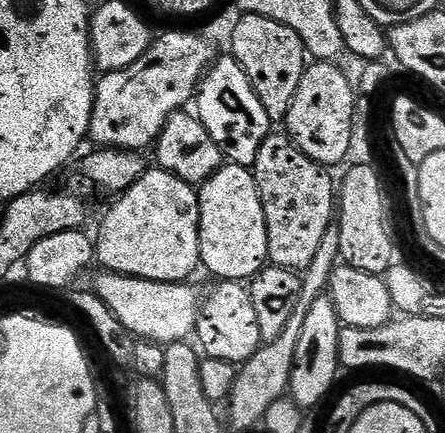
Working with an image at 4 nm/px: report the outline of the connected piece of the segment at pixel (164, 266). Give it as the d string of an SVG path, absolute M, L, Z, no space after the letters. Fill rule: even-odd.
M159 168L145 169L143 176L132 185L123 194L115 199L116 202L108 210L108 215L104 218L104 223L100 226L100 235L94 238L94 258L97 263L101 262L101 267L107 268L112 272L121 274L130 274L133 278L145 278L146 280L154 280L155 282L183 282L189 281L188 277L195 272L196 266L201 265L200 261L200 195L197 187L191 182L182 181L178 175L170 173L168 170Z

